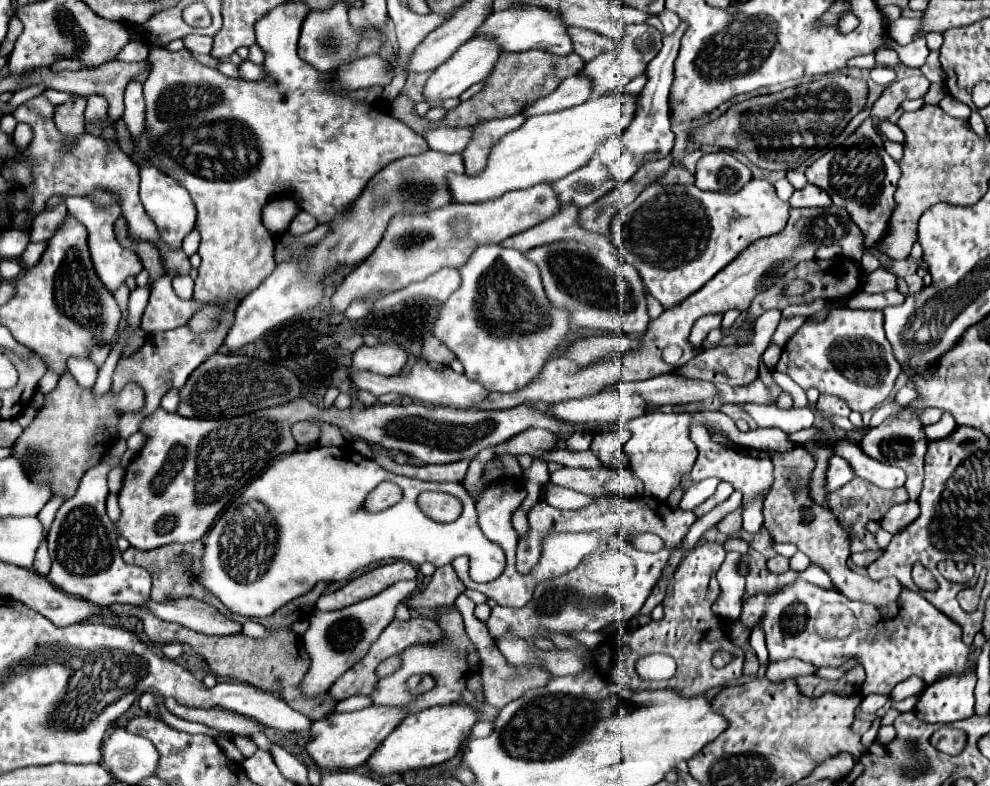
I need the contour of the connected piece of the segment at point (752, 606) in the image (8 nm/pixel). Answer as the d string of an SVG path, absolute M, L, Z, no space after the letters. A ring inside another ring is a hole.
M796 580L770 594L760 592L742 600L740 622L748 630L758 624L762 626L772 662L798 658L814 666L838 668L856 658L867 672L867 685L862 687L869 687L869 691L876 694L888 695L898 682L910 676L918 676L932 684L942 672L958 674L974 666L974 662L968 660L972 648L964 646L960 626L926 602L922 594L912 592L906 586L902 586L902 592L894 602L874 606L850 600L836 590L824 590L804 580ZM824 602L846 602L854 612L856 626L846 638L826 640L816 632L814 618Z

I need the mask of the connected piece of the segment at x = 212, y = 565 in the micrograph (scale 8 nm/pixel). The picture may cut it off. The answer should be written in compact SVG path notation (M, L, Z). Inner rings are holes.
M312 448L312 450L306 450L306 452L292 452L292 454L286 454L286 456L280 456L262 476L258 476L230 506L228 510L220 516L220 520L212 526L212 530L202 538L204 544L206 544L206 550L204 550L204 558L202 558L202 572L198 576L198 582L204 584L204 588L208 588L214 596L220 598L220 602L232 612L232 614L240 614L240 616L248 616L248 618L262 618L262 616L270 616L272 612L276 612L278 608L282 608L284 604L288 604L290 600L294 600L296 596L302 596L306 592L310 592L314 588L316 582L340 582L340 580L346 580L350 578L352 572L364 568L364 566L370 566L374 562L382 562L382 560L406 560L414 566L420 566L422 562L432 562L434 566L444 566L444 564L450 564L456 556L468 556L470 558L470 576L474 578L474 582L492 582L498 578L498 574L504 570L504 552L502 548L498 548L496 544L492 544L490 540L486 540L486 536L482 534L480 526L478 526L478 518L476 518L476 508L474 508L474 500L470 498L470 494L466 492L466 488L460 484L460 482L422 482L422 480L414 480L414 478L406 478L406 476L396 476L384 468L380 468L374 460L370 458L362 458L362 462L352 462L348 458L344 458L344 452L342 448ZM384 480L390 480L394 484L398 484L404 492L402 500L398 504L394 504L392 508L386 508L384 512L376 512L376 514L368 514L364 508L362 508L362 502L366 498L366 494L370 490L374 490L380 482ZM424 490L438 490L438 492L448 492L452 496L456 496L460 502L462 502L462 514L458 520L454 520L452 524L442 524L442 522L436 522L432 518L428 518L420 508L418 508L418 494L424 492Z

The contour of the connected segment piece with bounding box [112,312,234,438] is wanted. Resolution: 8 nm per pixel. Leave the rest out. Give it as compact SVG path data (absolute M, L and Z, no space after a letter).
M228 312L226 316L222 316L222 324L218 324L218 332L210 332L210 336L194 336L186 326L174 328L174 330L166 330L166 332L156 332L150 334L144 342L144 346L134 352L132 356L122 356L116 372L114 372L114 382L112 382L112 390L118 392L128 380L138 382L146 394L146 404L142 408L142 412L134 412L134 414L122 414L120 416L120 436L128 438L130 434L140 430L140 424L144 418L148 418L152 412L156 412L160 408L160 398L170 390L170 388L182 388L182 384L188 380L190 372L194 372L194 368L198 368L210 354L214 354L220 344L222 344L222 336L226 336L230 324L234 320L234 312Z

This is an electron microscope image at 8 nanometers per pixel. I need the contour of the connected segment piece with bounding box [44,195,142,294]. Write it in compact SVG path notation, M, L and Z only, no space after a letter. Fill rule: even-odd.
M56 196L50 197L44 205L44 210L50 210L59 202L64 201L70 214L74 214L88 230L88 250L90 250L90 258L92 258L92 264L94 264L94 272L96 276L102 280L104 288L114 294L120 284L128 278L128 276L136 276L140 270L142 270L142 262L140 258L130 252L130 250L124 250L116 236L114 236L114 220L122 214L120 206L118 204L110 204L110 206L98 206L94 200L88 200L88 198L74 198L74 196Z

